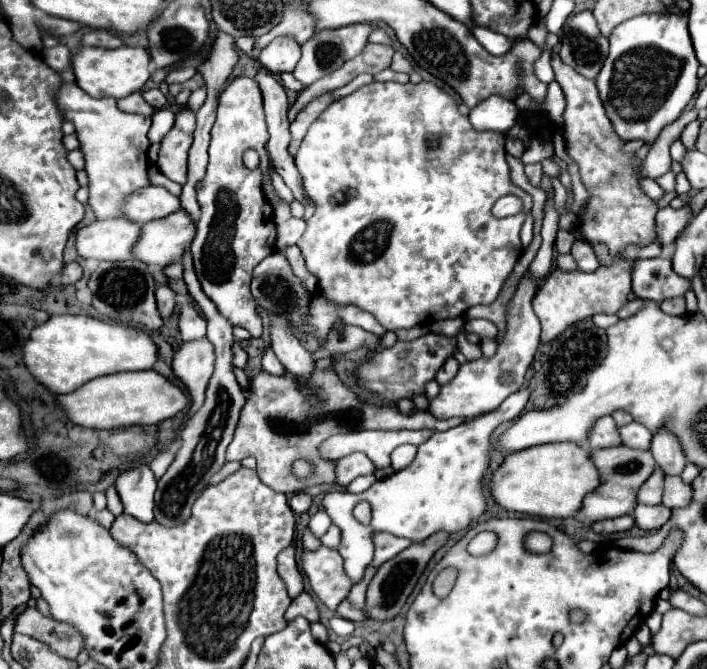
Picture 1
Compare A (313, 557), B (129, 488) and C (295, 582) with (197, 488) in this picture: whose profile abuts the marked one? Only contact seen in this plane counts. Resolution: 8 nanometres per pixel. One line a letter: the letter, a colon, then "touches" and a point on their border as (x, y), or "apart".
A: apart
B: touches (154, 501)
C: apart

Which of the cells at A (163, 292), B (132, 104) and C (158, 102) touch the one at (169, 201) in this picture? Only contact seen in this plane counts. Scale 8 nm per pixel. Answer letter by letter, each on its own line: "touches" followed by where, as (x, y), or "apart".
A: apart
B: apart
C: apart

